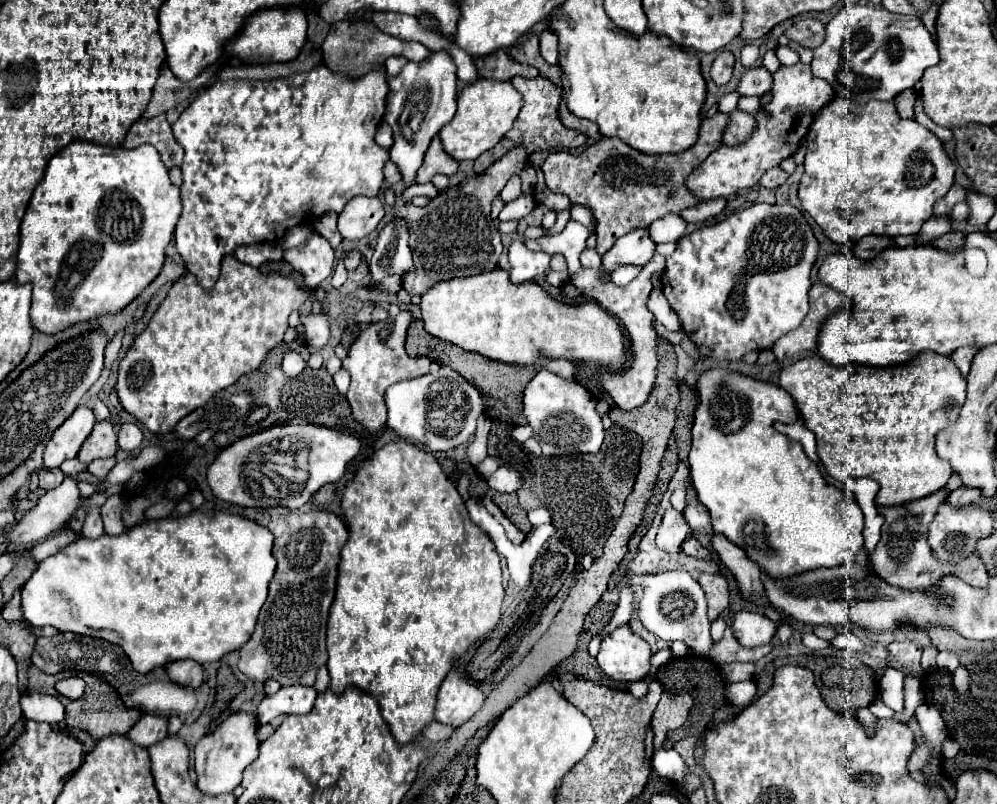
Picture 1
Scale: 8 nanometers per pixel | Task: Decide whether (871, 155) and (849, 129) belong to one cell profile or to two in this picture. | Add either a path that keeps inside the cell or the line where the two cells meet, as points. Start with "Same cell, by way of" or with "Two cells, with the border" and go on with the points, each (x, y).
Same cell, by way of (864, 138)

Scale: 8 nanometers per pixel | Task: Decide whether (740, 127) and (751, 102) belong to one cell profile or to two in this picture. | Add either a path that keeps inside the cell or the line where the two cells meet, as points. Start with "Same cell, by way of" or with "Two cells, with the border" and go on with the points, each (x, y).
Two cells, with the border (738, 108), (757, 118)

